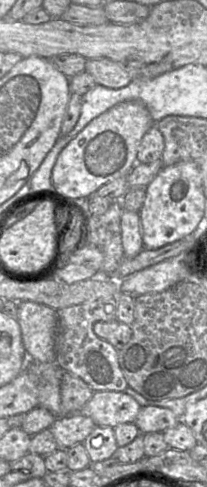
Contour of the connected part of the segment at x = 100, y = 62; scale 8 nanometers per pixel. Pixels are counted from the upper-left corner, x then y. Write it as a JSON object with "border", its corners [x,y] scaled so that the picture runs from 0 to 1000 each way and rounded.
{"border":[[[531,121],[420,123],[411,148],[454,160],[469,175],[541,183],[594,181],[638,166],[604,138]]]}

